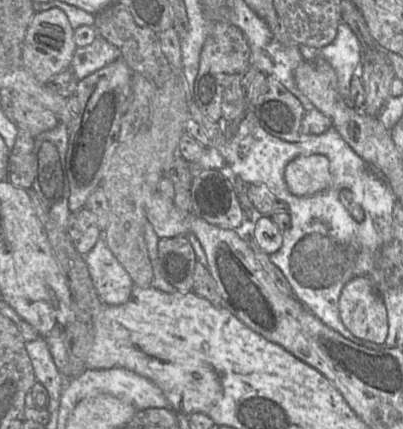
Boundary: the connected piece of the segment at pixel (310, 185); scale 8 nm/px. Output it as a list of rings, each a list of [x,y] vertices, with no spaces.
[[[321,154],[297,157],[286,166],[284,177],[293,195],[315,195],[332,183],[329,159]]]

